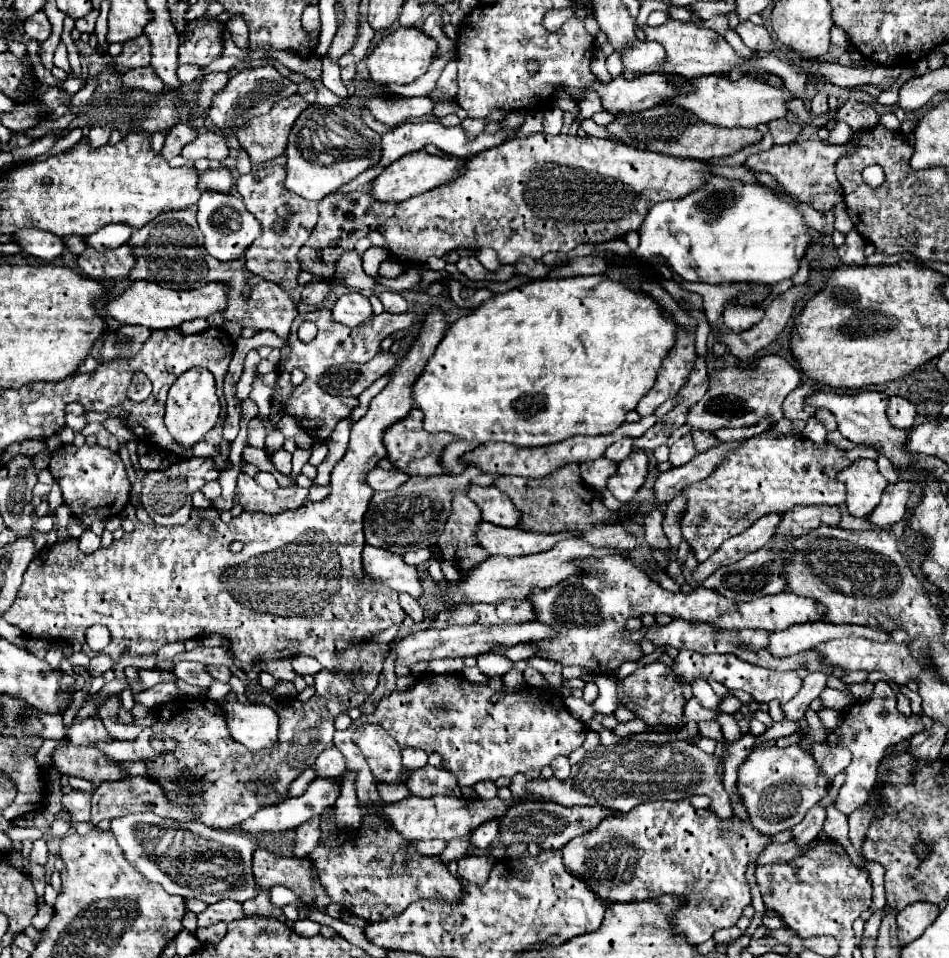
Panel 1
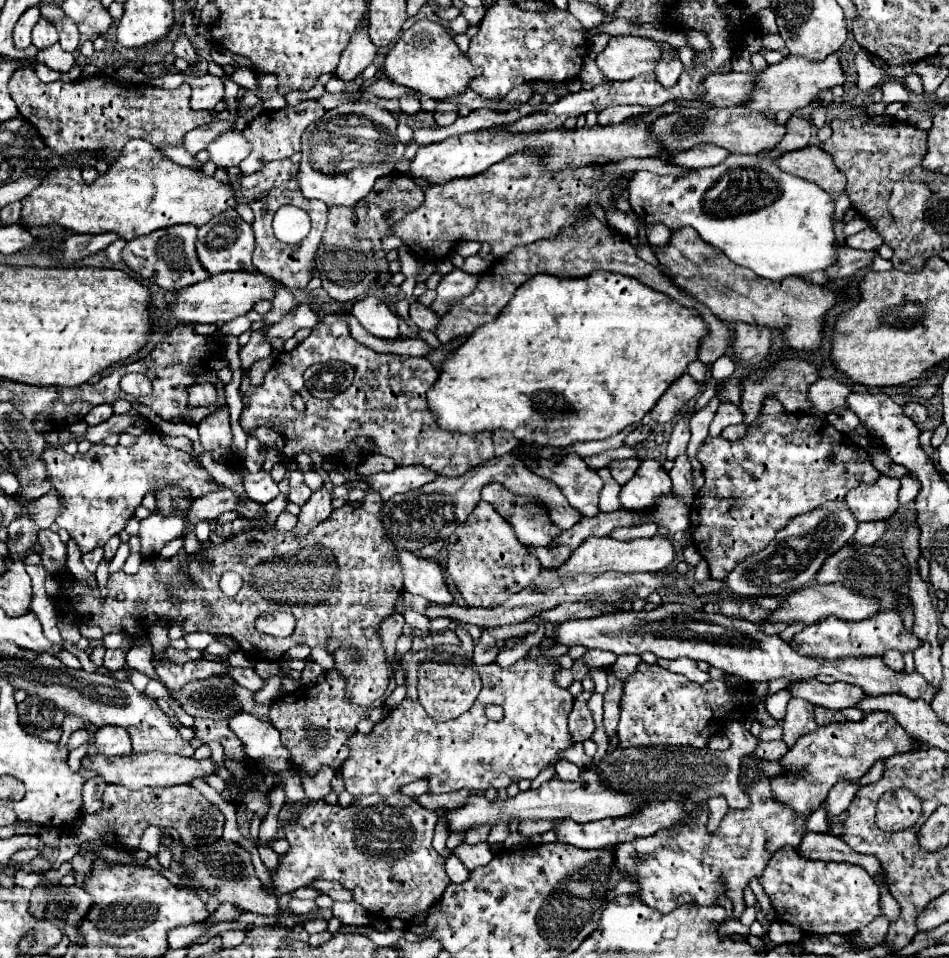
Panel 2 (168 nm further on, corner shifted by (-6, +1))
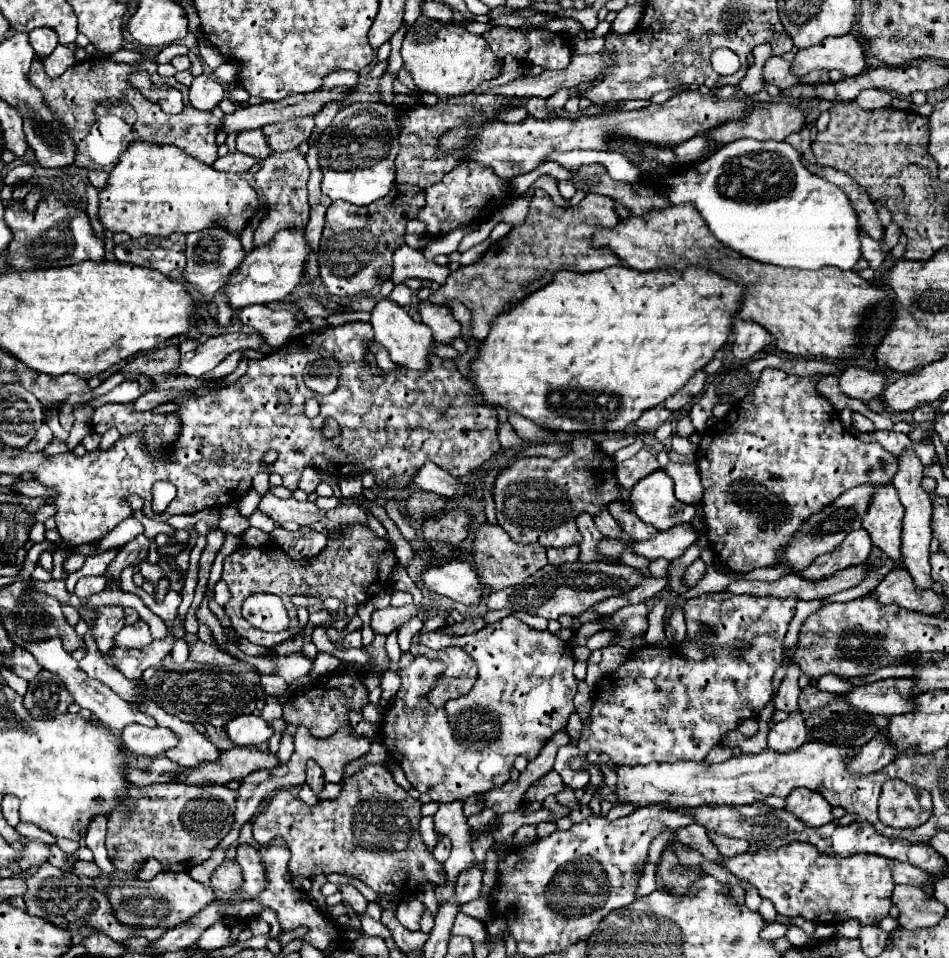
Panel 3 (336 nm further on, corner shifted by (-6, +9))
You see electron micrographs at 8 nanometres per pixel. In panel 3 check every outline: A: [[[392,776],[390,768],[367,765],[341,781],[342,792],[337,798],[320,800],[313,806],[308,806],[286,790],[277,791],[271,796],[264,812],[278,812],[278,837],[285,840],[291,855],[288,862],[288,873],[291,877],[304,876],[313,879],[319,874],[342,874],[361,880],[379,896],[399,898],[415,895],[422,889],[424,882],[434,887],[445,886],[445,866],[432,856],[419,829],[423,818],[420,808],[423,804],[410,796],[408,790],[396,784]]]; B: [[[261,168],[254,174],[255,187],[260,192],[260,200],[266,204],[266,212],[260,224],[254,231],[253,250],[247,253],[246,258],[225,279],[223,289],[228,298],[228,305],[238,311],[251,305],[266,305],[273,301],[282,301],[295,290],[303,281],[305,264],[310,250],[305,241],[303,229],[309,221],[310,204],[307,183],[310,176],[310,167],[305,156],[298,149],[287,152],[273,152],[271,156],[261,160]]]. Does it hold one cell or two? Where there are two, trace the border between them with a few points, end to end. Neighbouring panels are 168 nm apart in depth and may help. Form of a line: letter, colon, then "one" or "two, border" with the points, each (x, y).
A: one
B: two, border (302, 229), (280, 230), (275, 234), (270, 243), (253, 247)

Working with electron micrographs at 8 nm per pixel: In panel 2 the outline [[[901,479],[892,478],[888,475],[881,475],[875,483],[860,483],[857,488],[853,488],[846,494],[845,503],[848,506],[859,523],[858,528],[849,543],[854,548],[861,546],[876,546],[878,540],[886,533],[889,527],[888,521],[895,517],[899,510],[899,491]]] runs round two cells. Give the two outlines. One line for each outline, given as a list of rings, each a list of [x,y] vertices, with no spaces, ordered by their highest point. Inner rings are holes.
[[[881,475],[875,483],[860,483],[846,494],[845,503],[858,523],[888,522],[899,510],[901,479]]]
[[[868,522],[859,523],[858,528],[849,543],[852,544],[854,548],[859,549],[861,546],[876,546],[878,540],[882,538],[882,535],[888,530],[888,522]]]

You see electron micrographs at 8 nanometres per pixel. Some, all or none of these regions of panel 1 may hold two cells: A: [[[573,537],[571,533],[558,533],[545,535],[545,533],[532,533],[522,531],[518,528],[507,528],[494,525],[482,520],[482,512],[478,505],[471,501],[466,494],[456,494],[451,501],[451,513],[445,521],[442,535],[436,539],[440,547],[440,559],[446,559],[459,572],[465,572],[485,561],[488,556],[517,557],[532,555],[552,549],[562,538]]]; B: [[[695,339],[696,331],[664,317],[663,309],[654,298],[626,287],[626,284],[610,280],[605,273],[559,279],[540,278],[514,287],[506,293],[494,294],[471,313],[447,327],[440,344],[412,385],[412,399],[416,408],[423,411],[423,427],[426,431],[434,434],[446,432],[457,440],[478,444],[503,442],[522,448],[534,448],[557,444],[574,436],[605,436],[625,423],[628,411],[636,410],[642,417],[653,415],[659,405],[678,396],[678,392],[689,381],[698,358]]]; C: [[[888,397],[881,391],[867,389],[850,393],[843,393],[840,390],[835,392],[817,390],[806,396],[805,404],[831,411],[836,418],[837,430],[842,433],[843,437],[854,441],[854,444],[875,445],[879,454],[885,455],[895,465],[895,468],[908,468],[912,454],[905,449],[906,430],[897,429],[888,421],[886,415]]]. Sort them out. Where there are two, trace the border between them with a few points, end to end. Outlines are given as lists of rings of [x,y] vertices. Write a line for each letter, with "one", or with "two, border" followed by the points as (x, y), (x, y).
A: two, border (483, 520), (476, 526), (474, 539), (489, 555)
B: two, border (675, 324), (674, 344), (663, 357), (657, 368), (653, 384), (639, 399), (635, 409)
C: one

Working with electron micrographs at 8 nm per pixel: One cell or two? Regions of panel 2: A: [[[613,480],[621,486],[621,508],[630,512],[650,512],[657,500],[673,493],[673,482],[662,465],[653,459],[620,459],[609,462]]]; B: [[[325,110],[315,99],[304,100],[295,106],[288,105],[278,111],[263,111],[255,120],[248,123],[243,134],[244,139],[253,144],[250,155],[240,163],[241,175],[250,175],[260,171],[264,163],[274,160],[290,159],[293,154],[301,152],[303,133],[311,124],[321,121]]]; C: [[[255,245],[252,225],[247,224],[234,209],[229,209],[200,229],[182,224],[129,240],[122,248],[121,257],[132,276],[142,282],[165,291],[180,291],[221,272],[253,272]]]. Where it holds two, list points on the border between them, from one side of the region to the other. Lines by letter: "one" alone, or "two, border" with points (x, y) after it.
A: two, border (641, 461), (633, 476), (621, 487)
B: one
C: two, border (198, 228), (194, 249), (197, 260), (209, 276)

